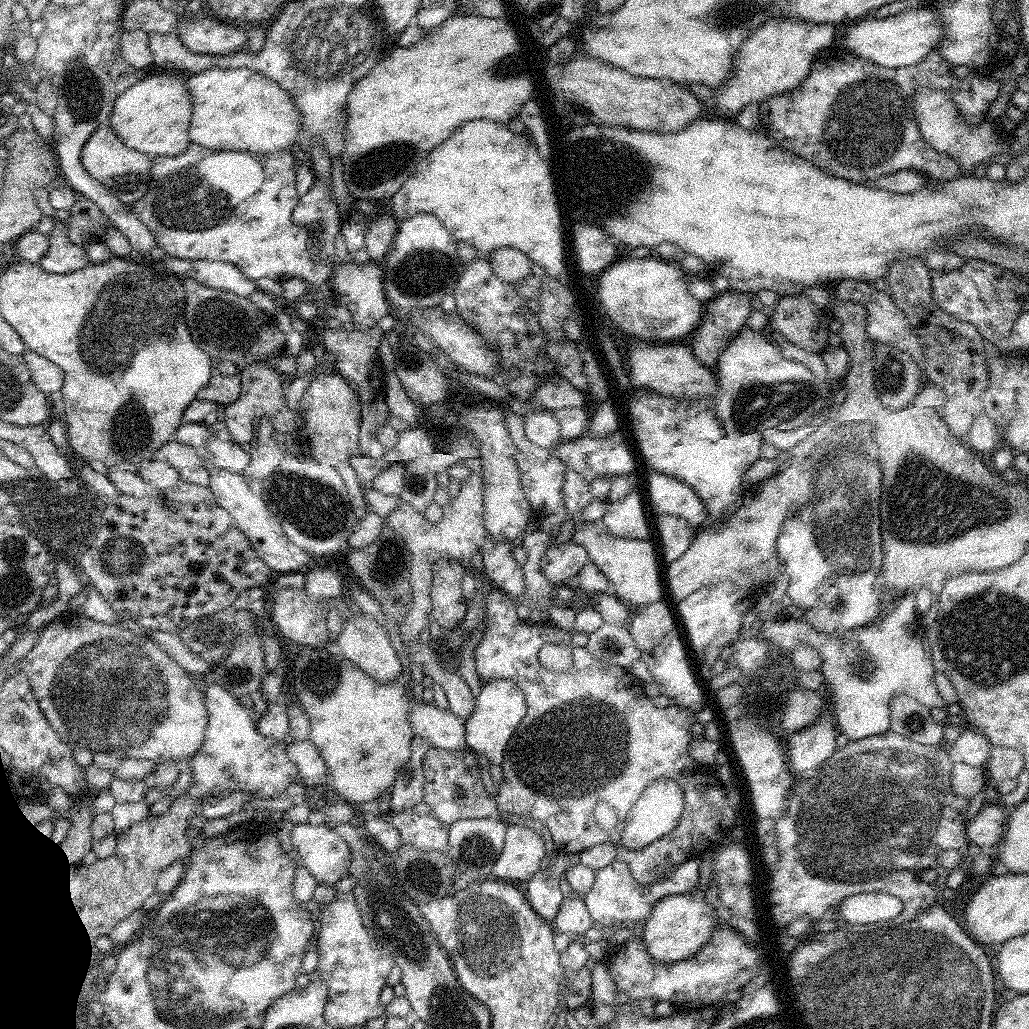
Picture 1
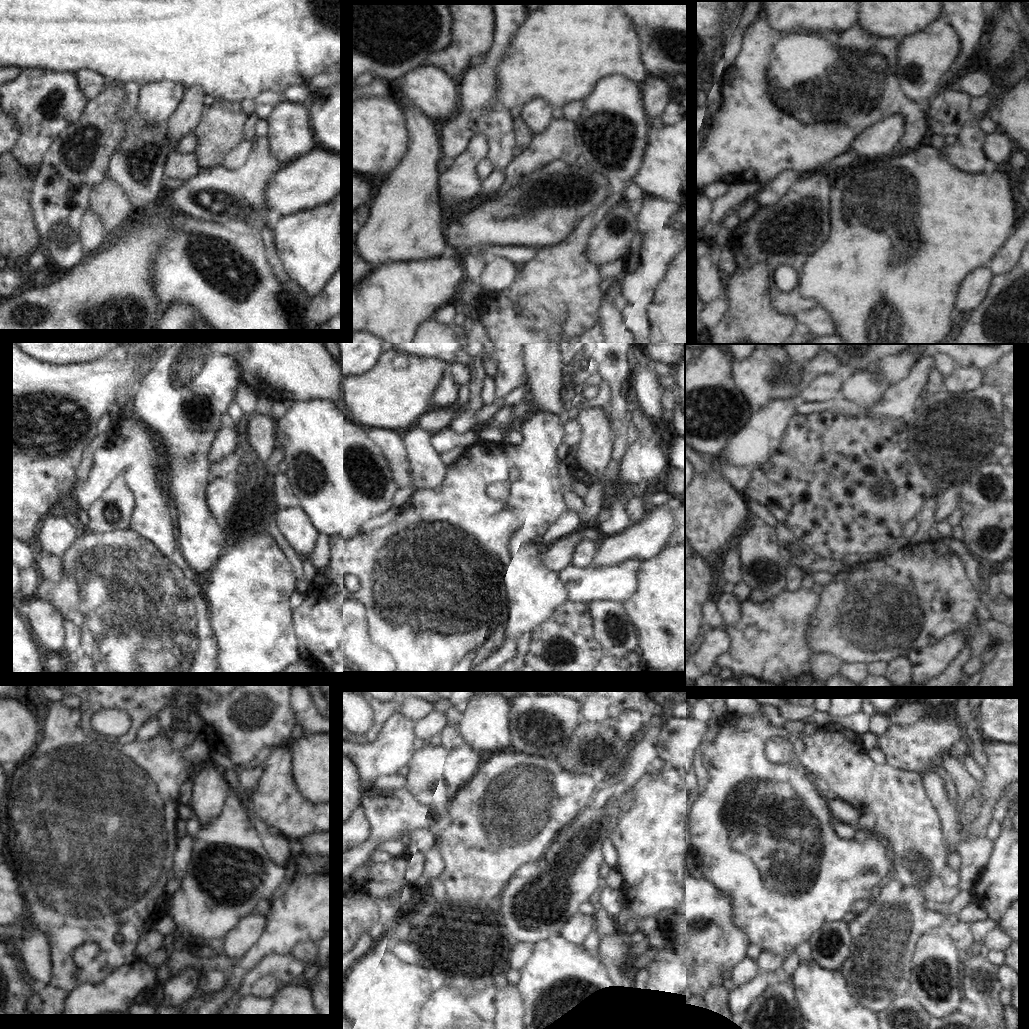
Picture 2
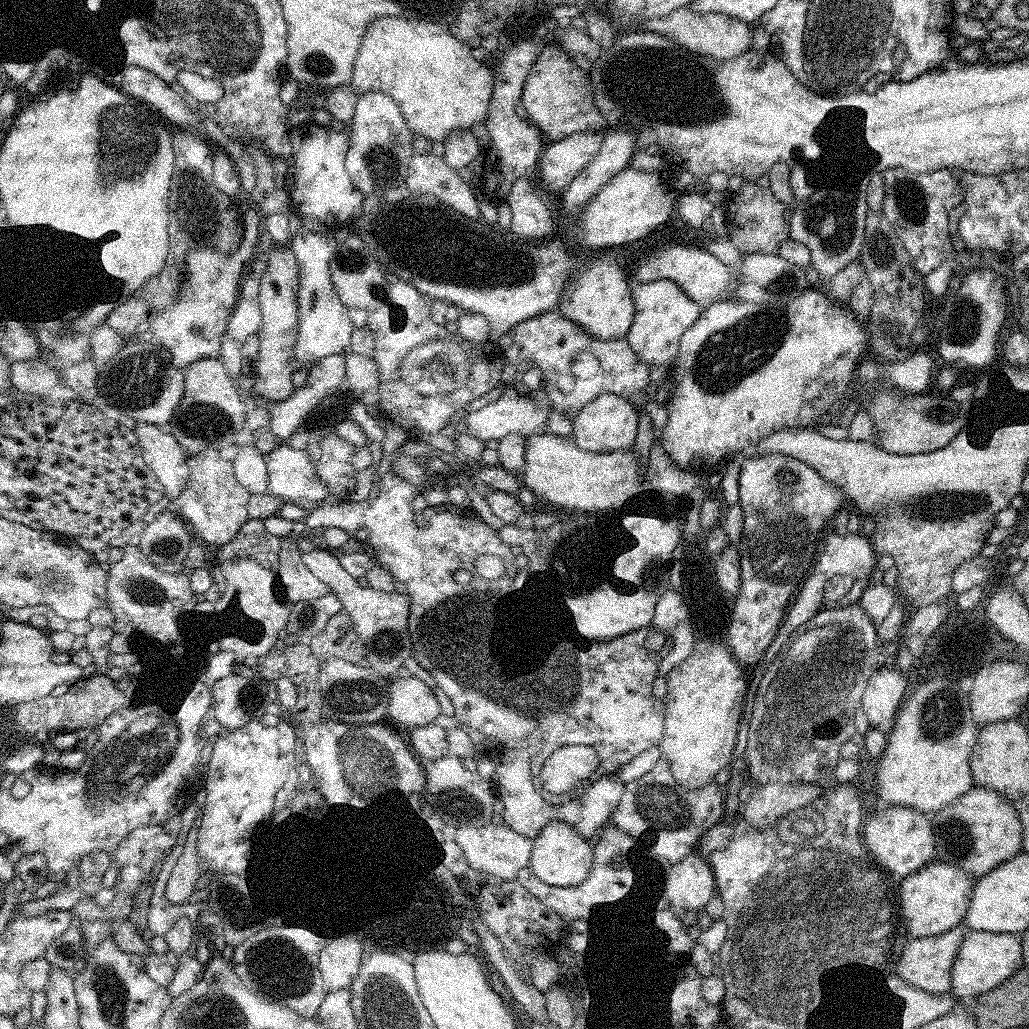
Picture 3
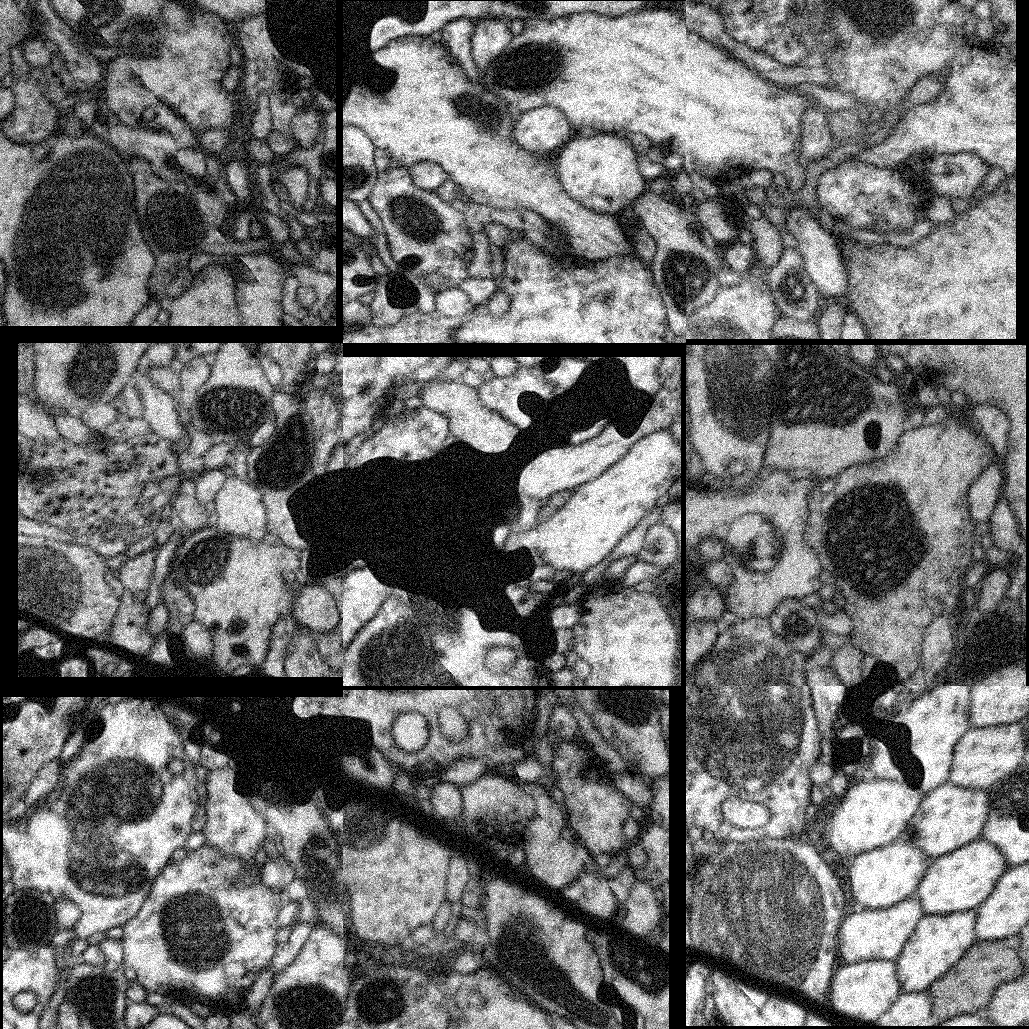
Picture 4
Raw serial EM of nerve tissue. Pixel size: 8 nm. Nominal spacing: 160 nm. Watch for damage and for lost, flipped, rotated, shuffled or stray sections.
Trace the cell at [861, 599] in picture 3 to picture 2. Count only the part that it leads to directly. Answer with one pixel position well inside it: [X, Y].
[56, 535]

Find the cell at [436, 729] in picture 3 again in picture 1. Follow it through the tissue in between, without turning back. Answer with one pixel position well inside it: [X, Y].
[543, 890]

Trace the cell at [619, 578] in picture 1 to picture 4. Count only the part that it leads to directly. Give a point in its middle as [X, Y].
[497, 442]

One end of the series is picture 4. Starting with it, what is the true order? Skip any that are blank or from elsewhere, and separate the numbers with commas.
4, 1, 2, 3

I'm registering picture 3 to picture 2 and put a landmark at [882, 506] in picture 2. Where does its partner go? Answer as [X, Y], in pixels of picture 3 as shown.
[38, 492]

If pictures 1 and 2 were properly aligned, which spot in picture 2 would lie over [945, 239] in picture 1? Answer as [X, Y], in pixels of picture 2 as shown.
[80, 45]

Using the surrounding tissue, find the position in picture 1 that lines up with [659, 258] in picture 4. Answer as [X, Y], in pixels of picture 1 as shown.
[721, 384]

